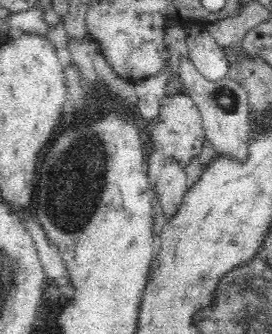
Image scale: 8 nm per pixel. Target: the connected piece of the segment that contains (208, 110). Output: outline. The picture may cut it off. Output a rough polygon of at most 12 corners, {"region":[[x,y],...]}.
{"region":[[181,57],[178,75],[215,154],[244,161],[248,94],[207,80]]}

